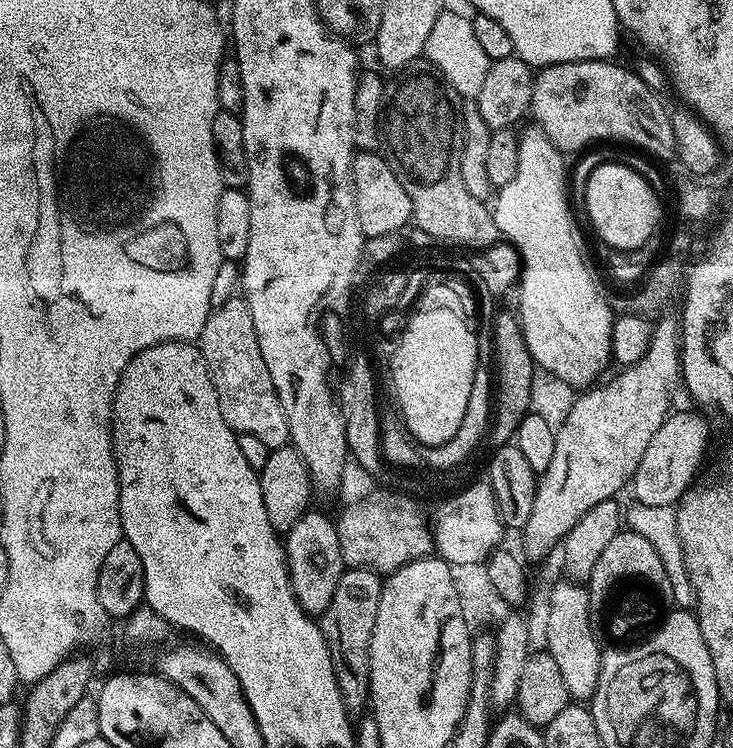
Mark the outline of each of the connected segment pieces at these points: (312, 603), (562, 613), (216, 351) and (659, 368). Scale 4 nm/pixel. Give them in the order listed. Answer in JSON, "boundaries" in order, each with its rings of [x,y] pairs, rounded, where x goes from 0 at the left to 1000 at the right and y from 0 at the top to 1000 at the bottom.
{"boundaries":[[[[416,684],[386,723],[396,790],[409,817],[426,826],[435,825],[445,810],[450,810],[450,799],[456,799],[464,770],[472,762],[467,735],[461,730],[457,699],[452,694],[441,695],[430,690],[428,684]]],[[[764,778],[757,782],[752,798],[750,826],[746,828],[746,870],[761,889],[776,932],[786,939],[806,937],[819,905],[821,865],[813,857],[814,841],[805,832],[806,820],[801,785],[783,778]]],[[[333,400],[311,401],[291,410],[281,436],[276,436],[270,464],[289,501],[303,559],[318,578],[352,586],[352,591],[368,602],[389,598],[394,592],[393,560],[374,521],[374,511],[368,511],[368,495],[363,495],[363,484],[357,484],[347,425],[341,425]]],[[[905,428],[891,437],[887,468],[881,468],[879,477],[869,487],[846,495],[831,513],[820,512],[817,516],[804,517],[791,527],[798,529],[787,528],[780,536],[772,561],[759,572],[756,614],[742,631],[735,632],[729,682],[723,682],[723,694],[712,707],[716,745],[720,742],[731,751],[741,750],[753,733],[768,723],[783,698],[789,698],[789,693],[794,693],[794,687],[805,682],[805,676],[816,676],[816,671],[844,664],[844,658],[858,651],[864,634],[870,628],[870,618],[876,618],[876,607],[881,607],[881,596],[887,596],[887,586],[913,555],[911,533],[917,529],[917,517],[926,515],[930,508],[930,444],[924,429],[921,433],[917,428]]]]}

